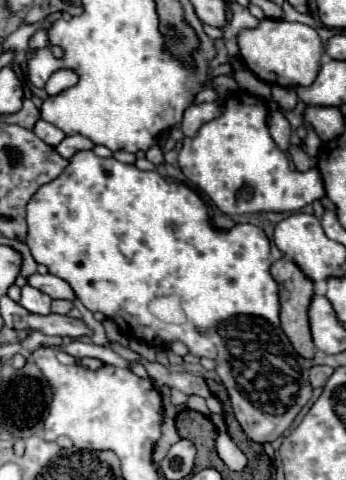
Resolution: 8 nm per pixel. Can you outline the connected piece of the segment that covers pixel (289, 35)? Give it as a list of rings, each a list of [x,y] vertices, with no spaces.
[[[264,19],[256,29],[244,29],[238,37],[238,45],[246,67],[254,71],[254,75],[266,79],[270,85],[282,87],[310,85],[318,75],[320,59],[324,55],[324,41],[312,27],[282,19]]]

